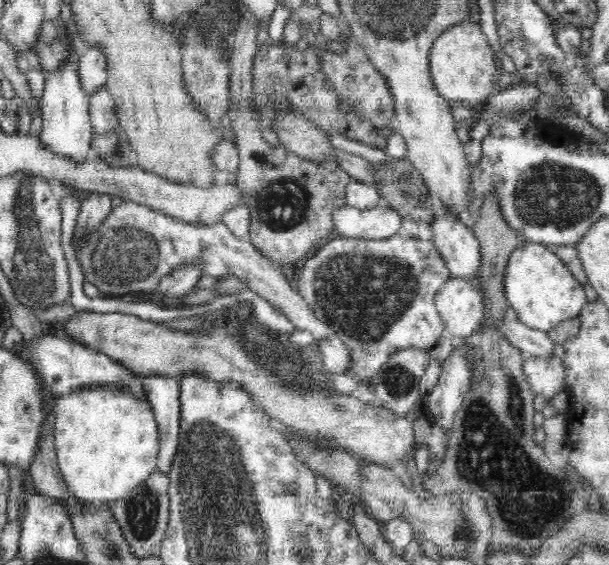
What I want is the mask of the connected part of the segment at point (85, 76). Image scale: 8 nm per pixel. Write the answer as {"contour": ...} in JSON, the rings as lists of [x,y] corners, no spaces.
{"contour":[[[91,45],[84,55],[78,57],[77,61],[82,90],[91,96],[108,81],[106,54],[102,47]]]}

